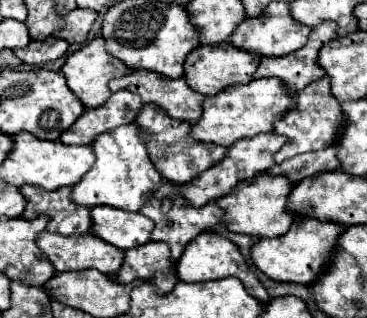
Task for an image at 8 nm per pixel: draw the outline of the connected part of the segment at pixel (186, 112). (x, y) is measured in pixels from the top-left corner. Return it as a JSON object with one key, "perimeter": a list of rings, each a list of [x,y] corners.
{"perimeter":[[[130,71],[120,79],[112,79],[110,91],[128,89],[140,95],[142,103],[154,103],[162,107],[172,119],[194,123],[202,115],[204,97],[192,91],[184,77],[168,79],[152,71]]]}

